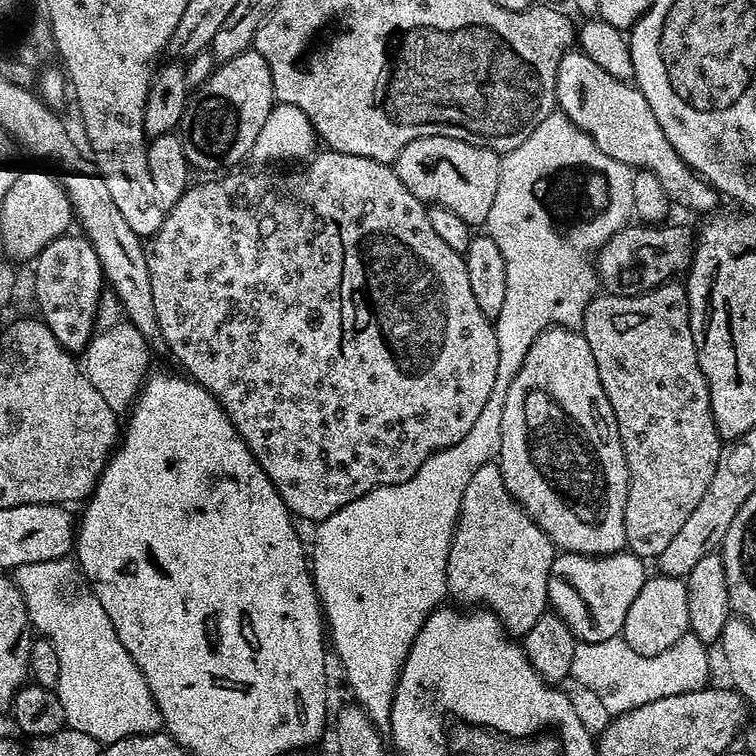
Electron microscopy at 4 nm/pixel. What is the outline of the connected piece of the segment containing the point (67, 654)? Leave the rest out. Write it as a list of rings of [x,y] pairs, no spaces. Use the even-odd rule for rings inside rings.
[[[60,560],[30,562],[14,569],[14,579],[18,590],[22,590],[22,598],[26,598],[26,610],[30,614],[33,629],[48,639],[54,650],[58,650],[58,682],[54,691],[62,702],[67,727],[82,730],[82,734],[90,734],[90,738],[102,746],[113,744],[122,738],[161,731],[164,727],[162,714],[154,702],[154,694],[150,694],[146,688],[142,670],[138,670],[134,658],[126,654],[126,646],[122,646],[114,630],[114,622],[110,622],[106,610],[99,608],[96,595],[83,583],[70,592],[70,567],[68,572],[60,572]],[[44,604],[60,604],[60,620],[52,620],[52,612],[44,612]]]

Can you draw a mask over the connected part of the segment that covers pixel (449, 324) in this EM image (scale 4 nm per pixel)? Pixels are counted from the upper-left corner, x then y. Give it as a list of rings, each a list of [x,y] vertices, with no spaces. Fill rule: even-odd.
[[[331,150],[319,151],[307,161],[307,164],[308,172],[302,173],[301,176],[296,172],[288,172],[285,176],[279,176],[276,172],[244,173],[236,170],[231,174],[224,174],[216,178],[221,178],[221,180],[208,178],[205,184],[193,183],[182,194],[182,198],[178,198],[178,202],[174,202],[174,206],[165,211],[162,226],[147,241],[146,251],[150,270],[150,294],[154,294],[154,314],[158,318],[160,340],[168,343],[168,348],[176,355],[177,362],[185,368],[181,369],[197,384],[208,389],[224,407],[230,422],[238,430],[238,434],[246,442],[246,446],[254,454],[254,458],[262,466],[262,470],[266,470],[270,482],[274,482],[282,502],[286,502],[293,517],[299,518],[301,521],[304,519],[319,522],[330,518],[330,514],[342,510],[342,506],[362,498],[362,494],[366,494],[378,486],[411,480],[412,475],[418,470],[418,466],[422,466],[422,462],[426,462],[426,458],[430,458],[438,450],[454,446],[454,442],[466,438],[466,434],[472,429],[474,422],[478,422],[478,414],[482,414],[482,406],[486,406],[486,398],[490,398],[490,390],[494,390],[494,378],[498,374],[498,338],[493,321],[488,320],[486,314],[482,314],[482,309],[478,307],[474,293],[470,291],[470,277],[466,275],[466,262],[463,255],[450,250],[450,246],[446,246],[446,242],[442,242],[442,238],[438,238],[434,226],[430,226],[428,208],[418,198],[414,198],[414,194],[410,194],[410,190],[406,190],[406,186],[402,186],[402,178],[398,178],[392,164],[374,162],[370,158]]]

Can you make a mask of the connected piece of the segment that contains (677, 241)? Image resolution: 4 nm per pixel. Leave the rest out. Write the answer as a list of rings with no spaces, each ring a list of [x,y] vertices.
[[[639,222],[629,223],[618,234],[606,242],[606,246],[598,253],[598,280],[605,293],[614,296],[637,296],[643,292],[651,292],[662,284],[669,283],[675,272],[687,273],[694,251],[694,232],[683,228],[680,224],[665,223],[663,226],[649,226]]]

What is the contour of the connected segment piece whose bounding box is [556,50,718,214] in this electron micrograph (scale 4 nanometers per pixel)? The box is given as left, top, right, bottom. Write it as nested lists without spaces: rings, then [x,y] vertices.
[[[569,50],[558,66],[556,102],[559,111],[574,122],[574,126],[581,128],[602,154],[610,154],[610,158],[627,164],[633,170],[645,168],[650,170],[650,174],[655,174],[673,205],[680,207],[681,204],[692,212],[712,214],[717,211],[716,189],[697,176],[689,164],[682,162],[674,146],[667,141],[666,134],[662,134],[662,126],[658,126],[658,118],[654,118],[654,110],[650,110],[650,102],[646,102],[635,83],[606,74],[606,70],[602,70],[602,66],[598,66],[598,62],[591,60],[585,52]]]

